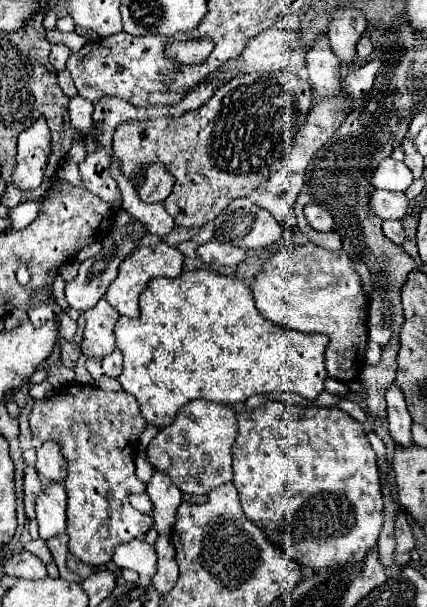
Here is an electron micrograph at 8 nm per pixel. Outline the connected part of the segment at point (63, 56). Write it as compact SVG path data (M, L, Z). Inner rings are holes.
M55 44L55 46L51 48L49 60L51 60L51 64L53 64L53 68L55 68L57 72L63 72L63 70L65 70L65 62L67 62L67 56L69 56L69 54L71 54L69 48L63 46L63 44Z

